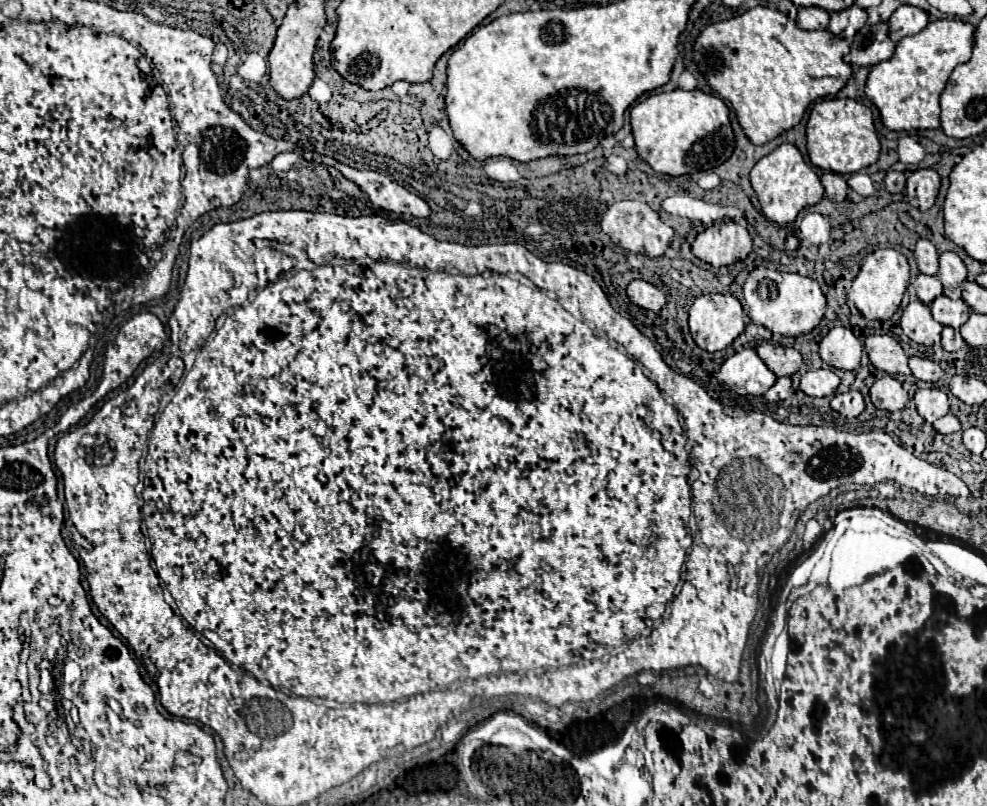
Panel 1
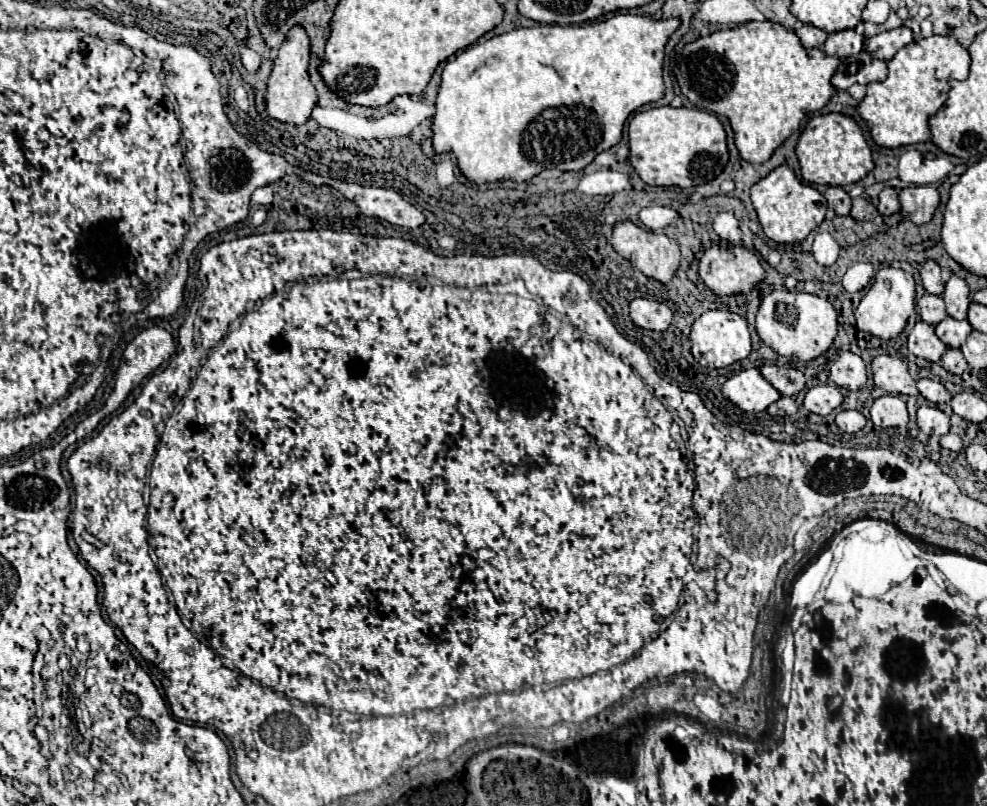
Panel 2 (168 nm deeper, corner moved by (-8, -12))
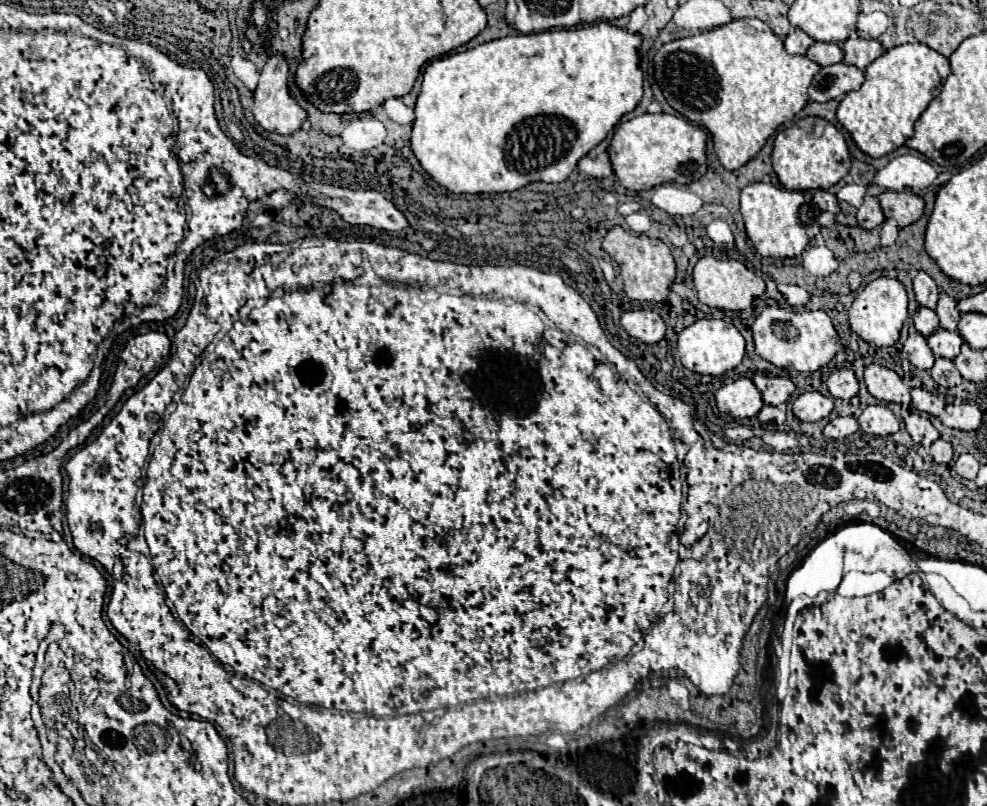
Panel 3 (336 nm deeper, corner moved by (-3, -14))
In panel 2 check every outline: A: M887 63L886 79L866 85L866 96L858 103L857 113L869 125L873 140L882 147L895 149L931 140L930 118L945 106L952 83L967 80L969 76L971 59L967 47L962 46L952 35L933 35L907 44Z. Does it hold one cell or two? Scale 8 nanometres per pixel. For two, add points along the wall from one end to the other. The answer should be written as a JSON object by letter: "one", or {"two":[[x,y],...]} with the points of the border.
{"A":"one"}

